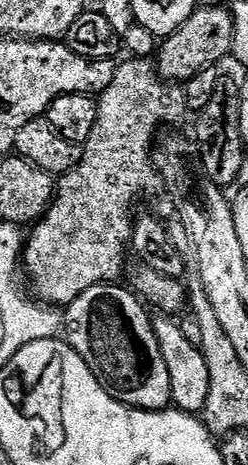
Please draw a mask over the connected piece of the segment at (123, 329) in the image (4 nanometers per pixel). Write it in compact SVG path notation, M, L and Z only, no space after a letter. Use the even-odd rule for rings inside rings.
M107 284L105 286L97 286L96 288L88 288L88 292L84 292L75 302L72 302L69 306L65 307L64 338L65 341L70 343L73 350L86 361L88 368L98 377L98 383L100 383L100 385L102 385L102 387L118 402L122 402L135 410L164 410L171 405L168 364L164 364L164 356L160 356L160 344L154 335L154 322L152 321L152 318L149 318L149 316L146 315L147 307L140 301L139 295L135 293L133 289L130 290L125 290L125 288L122 287L122 284Z

